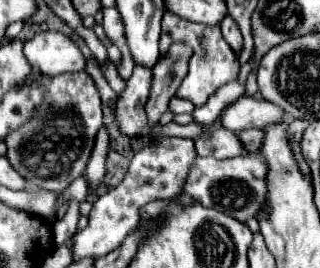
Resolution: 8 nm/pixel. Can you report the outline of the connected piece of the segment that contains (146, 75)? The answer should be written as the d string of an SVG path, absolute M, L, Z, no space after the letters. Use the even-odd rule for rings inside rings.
M136 65L132 77L126 81L126 91L120 95L118 107L116 107L116 117L118 117L118 121L120 121L120 129L122 129L124 135L148 133L148 135L152 135L152 137L160 135L160 137L174 136L194 139L194 133L196 133L196 135L200 135L200 133L204 133L204 131L210 133L210 131L216 131L216 129L222 127L222 113L216 117L216 121L214 121L210 127L202 127L202 125L198 125L198 123L190 123L190 125L180 125L175 122L170 122L166 125L160 125L160 123L154 125L154 123L150 123L150 119L148 119L148 115L146 115L146 109L144 109L144 105L146 105L146 101L148 101L148 97L150 97L150 89L152 89L152 69L148 69L148 67L144 67L144 65Z

